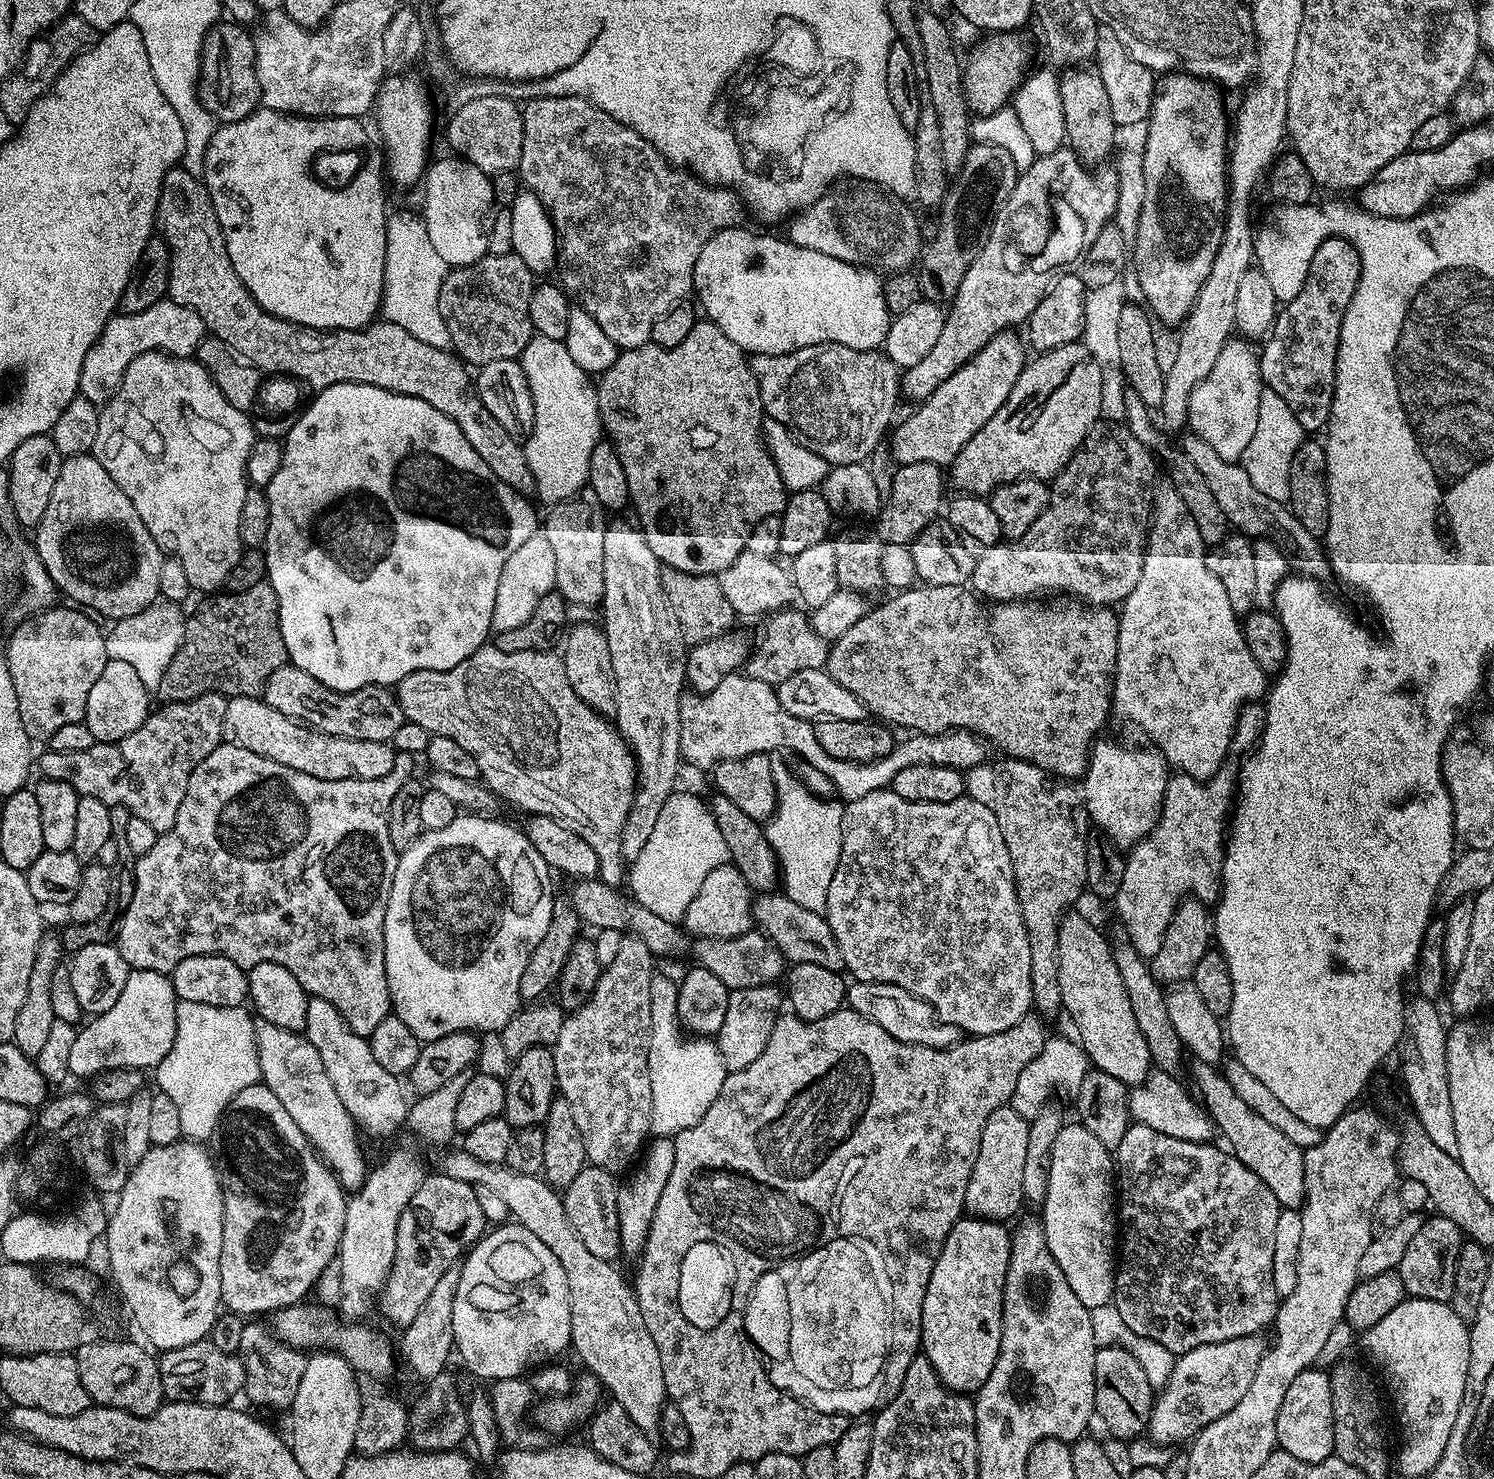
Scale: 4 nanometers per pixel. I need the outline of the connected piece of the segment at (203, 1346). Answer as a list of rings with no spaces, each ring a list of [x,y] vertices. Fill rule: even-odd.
[[[205,1338],[190,1346],[175,1348],[161,1355],[158,1363],[158,1388],[169,1401],[178,1404],[227,1405],[245,1391],[246,1370],[243,1359],[235,1352],[223,1352]]]

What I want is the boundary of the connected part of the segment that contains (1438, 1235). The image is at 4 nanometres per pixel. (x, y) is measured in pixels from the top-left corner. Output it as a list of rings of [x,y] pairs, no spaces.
[[[1439,1214],[1429,1215],[1424,1225],[1410,1241],[1398,1267],[1402,1286],[1409,1297],[1417,1300],[1451,1301],[1454,1294],[1454,1270],[1458,1266],[1458,1254],[1462,1233],[1450,1218]]]

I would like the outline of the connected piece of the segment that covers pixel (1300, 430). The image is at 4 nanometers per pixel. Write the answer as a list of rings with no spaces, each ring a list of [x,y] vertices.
[[[1263,387],[1259,399],[1258,426],[1246,448],[1242,465],[1259,493],[1286,502],[1290,498],[1290,466],[1298,446],[1306,439],[1304,427],[1294,418],[1294,410],[1274,390]]]

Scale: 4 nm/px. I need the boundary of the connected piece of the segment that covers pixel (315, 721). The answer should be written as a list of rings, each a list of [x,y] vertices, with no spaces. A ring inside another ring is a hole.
[[[286,663],[264,683],[262,699],[278,714],[286,714],[291,720],[299,720],[317,732],[334,734],[342,738],[358,738],[366,742],[390,742],[404,724],[404,711],[400,699],[391,687],[372,684],[362,690],[339,692],[322,686],[318,678],[298,670],[298,666]]]

